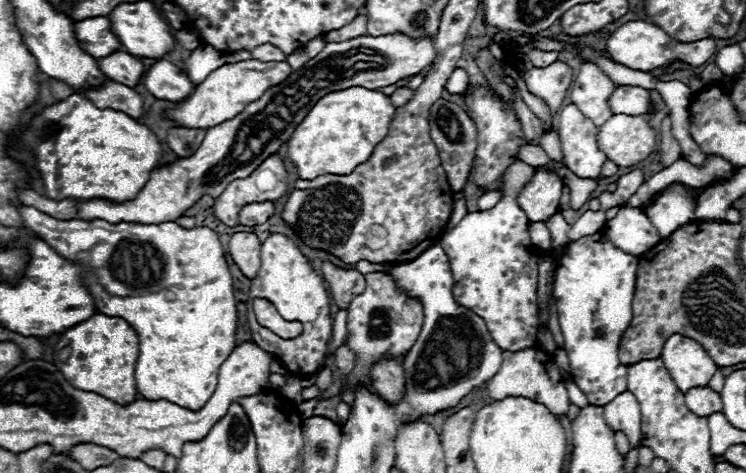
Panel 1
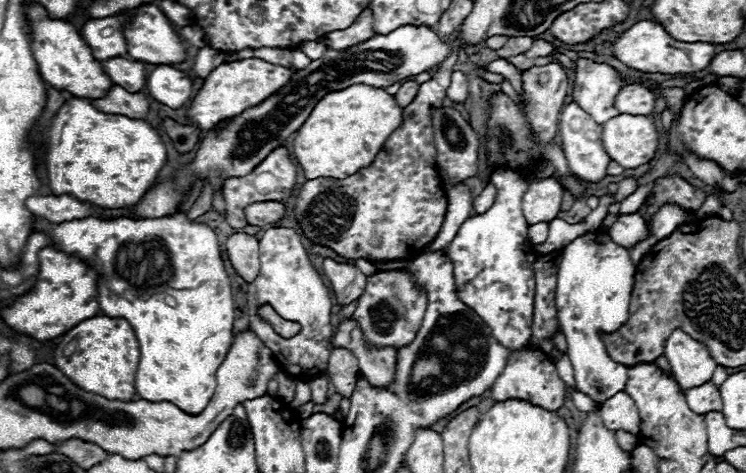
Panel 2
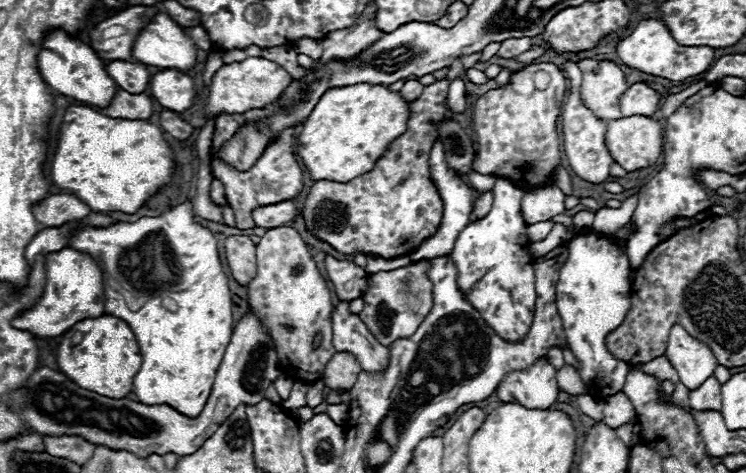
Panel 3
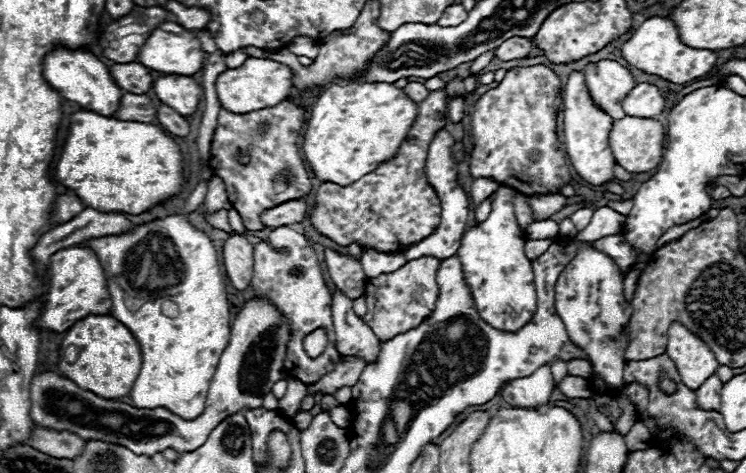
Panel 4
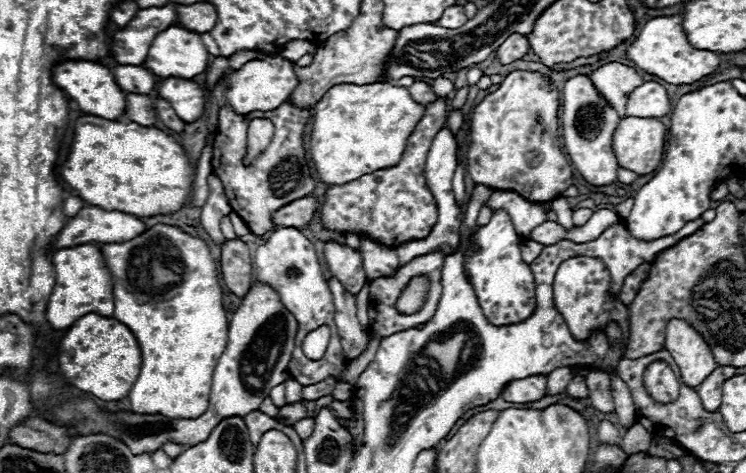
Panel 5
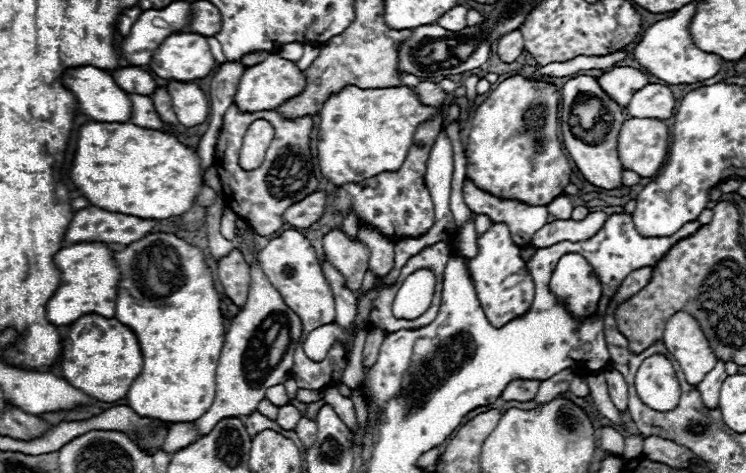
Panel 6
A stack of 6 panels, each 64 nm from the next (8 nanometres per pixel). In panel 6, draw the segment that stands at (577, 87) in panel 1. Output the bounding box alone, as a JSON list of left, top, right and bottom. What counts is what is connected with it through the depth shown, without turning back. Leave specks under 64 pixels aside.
[598,66,648,106]

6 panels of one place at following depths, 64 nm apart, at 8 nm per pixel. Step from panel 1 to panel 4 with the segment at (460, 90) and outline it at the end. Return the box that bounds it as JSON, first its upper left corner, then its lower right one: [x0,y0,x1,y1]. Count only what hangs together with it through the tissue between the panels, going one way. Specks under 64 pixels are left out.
[448,96,466,124]

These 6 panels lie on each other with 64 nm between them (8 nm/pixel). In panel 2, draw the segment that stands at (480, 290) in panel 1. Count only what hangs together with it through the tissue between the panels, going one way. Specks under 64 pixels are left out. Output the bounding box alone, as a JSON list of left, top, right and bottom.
[446,170,536,350]

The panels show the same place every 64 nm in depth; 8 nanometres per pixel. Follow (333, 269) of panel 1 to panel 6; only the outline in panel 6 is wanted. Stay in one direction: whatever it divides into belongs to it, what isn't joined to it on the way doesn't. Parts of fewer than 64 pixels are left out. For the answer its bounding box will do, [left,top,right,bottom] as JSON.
[324,228,370,290]

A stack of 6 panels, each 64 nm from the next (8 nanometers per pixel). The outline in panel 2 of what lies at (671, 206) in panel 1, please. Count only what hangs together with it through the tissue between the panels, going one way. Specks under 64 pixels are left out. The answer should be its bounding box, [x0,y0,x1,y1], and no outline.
[652,206,688,240]

